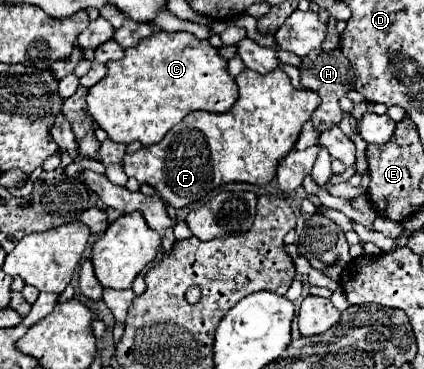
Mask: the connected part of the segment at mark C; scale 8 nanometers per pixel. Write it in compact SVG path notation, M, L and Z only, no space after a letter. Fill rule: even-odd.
M156 32L148 42L140 42L134 48L128 48L122 60L108 62L108 74L96 86L88 90L86 102L88 112L98 122L98 126L108 134L110 140L130 144L140 142L144 146L156 144L164 134L178 124L192 110L206 112L226 112L238 98L238 86L234 78L226 72L226 60L220 58L218 50L210 46L208 40L200 40L190 32Z

